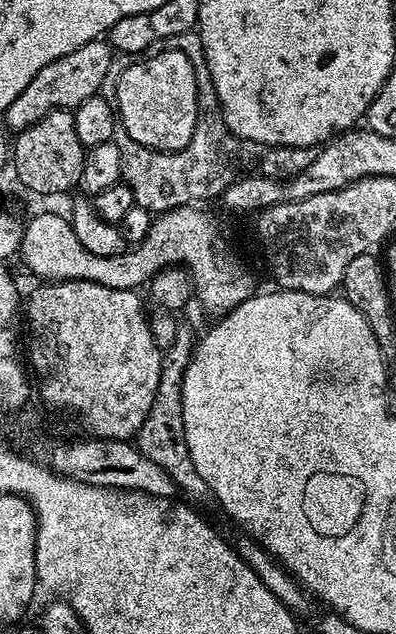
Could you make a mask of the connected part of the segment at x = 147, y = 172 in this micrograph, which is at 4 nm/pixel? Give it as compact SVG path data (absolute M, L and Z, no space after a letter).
M196 30L155 41L152 50L154 52L182 51L190 58L197 78L197 124L194 136L183 150L171 153L156 151L153 148L137 144L124 133L118 134L115 139L119 145L119 153L123 157L121 178L131 189L134 204L151 213L160 213L176 207L197 205L205 201L201 199L216 200L221 196L239 178L239 170L237 171L239 140L236 135L231 133L231 129L223 117L223 109L219 105L219 97L215 93L215 85L211 81L211 69L207 69L203 41Z

